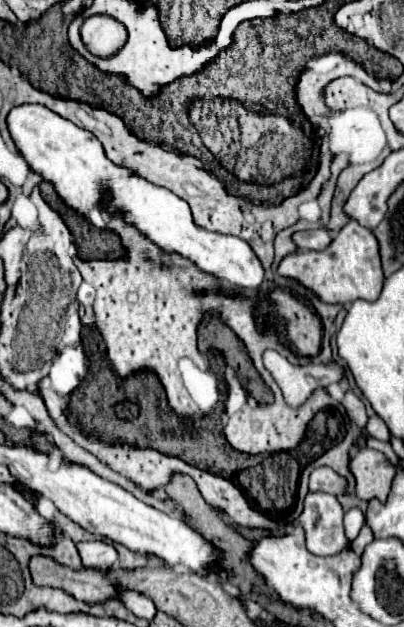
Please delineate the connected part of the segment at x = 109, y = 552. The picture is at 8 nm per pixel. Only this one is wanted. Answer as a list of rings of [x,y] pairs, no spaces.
[[[80,541],[76,547],[78,547],[78,553],[82,557],[84,567],[94,567],[94,569],[104,571],[104,569],[116,565],[116,561],[118,561],[118,551],[110,543]]]

